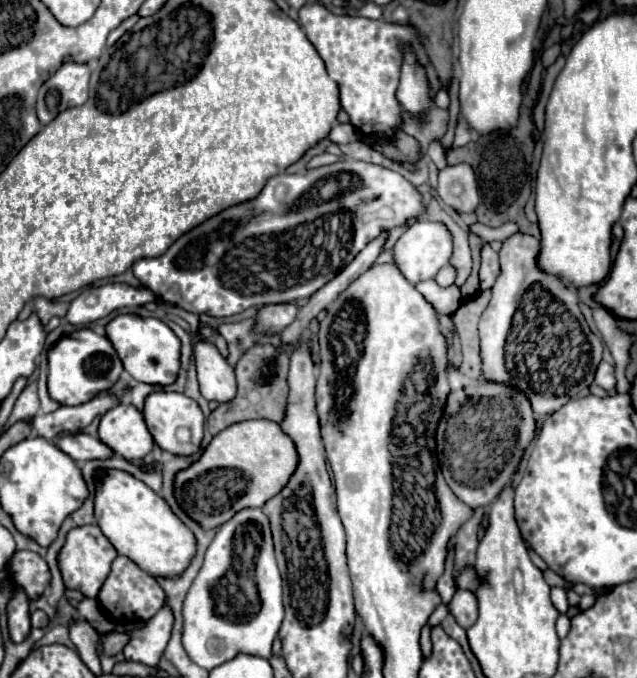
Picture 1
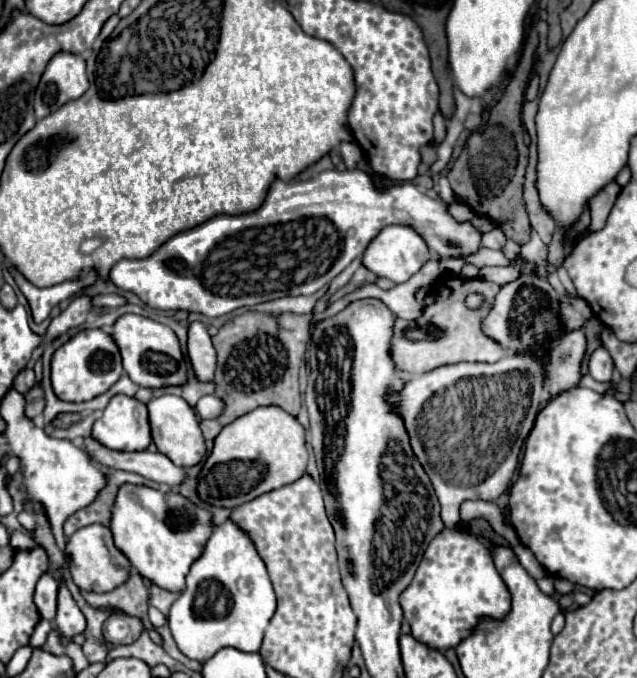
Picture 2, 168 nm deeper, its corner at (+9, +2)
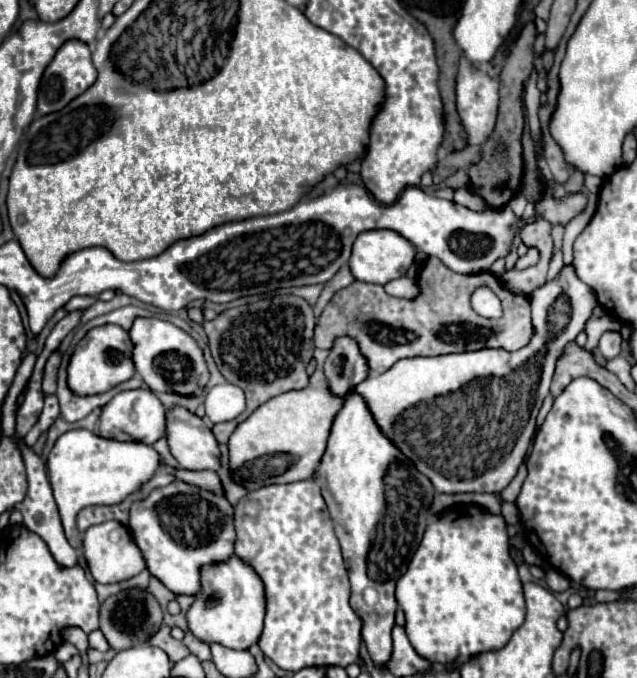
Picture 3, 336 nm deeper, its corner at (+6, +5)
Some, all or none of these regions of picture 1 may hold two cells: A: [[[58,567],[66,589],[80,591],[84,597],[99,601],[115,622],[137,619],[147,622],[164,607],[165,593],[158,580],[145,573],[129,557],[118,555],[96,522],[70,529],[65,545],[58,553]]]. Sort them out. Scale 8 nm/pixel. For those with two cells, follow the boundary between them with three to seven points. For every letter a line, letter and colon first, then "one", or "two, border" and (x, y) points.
A: two, border (118, 555), (112, 561), (110, 571), (102, 582), (96, 599)

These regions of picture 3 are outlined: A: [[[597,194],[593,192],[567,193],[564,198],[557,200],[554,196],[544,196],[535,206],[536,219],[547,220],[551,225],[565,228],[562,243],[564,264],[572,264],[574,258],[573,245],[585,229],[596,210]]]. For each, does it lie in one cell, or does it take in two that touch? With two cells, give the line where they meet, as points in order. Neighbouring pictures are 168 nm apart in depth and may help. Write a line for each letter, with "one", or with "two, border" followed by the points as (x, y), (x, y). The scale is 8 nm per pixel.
A: two, border (586, 192), (587, 203), (585, 209), (563, 226)

